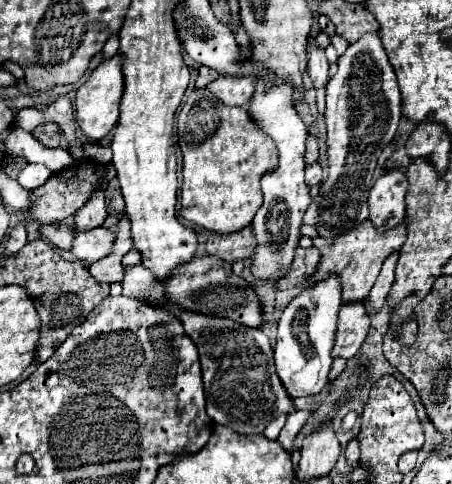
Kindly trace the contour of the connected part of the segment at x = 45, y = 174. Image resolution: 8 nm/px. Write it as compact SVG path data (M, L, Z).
M27 164L27 168L21 170L17 182L27 190L35 190L35 188L43 186L49 176L51 176L51 172L43 164Z

